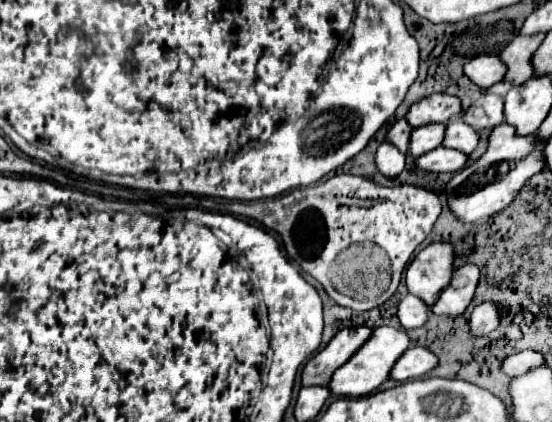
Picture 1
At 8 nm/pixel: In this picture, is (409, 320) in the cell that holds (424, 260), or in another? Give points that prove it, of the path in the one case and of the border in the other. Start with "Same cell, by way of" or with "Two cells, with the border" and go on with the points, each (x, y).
Two cells, with the border (405, 293), (415, 295), (415, 297), (418, 297), (421, 301), (423, 301), (423, 303), (427, 307), (430, 308)

